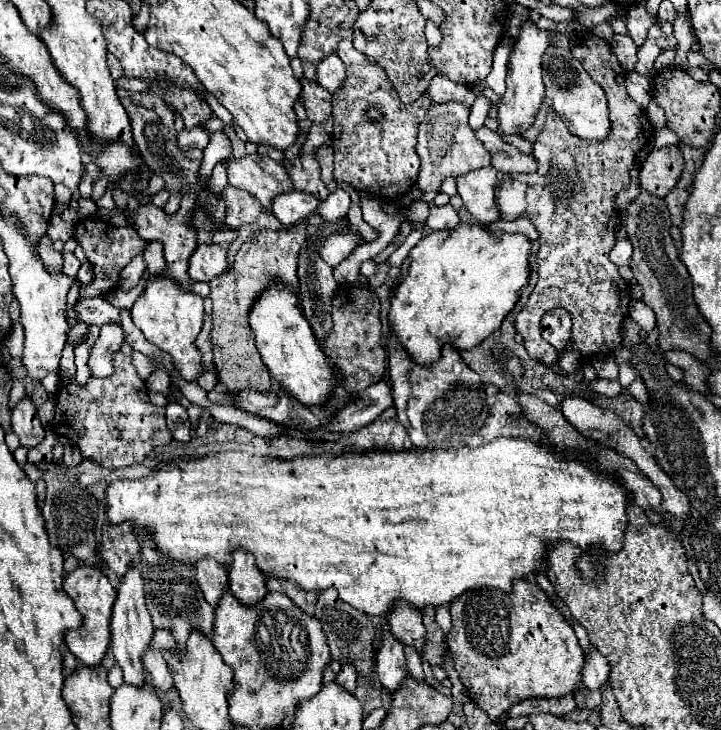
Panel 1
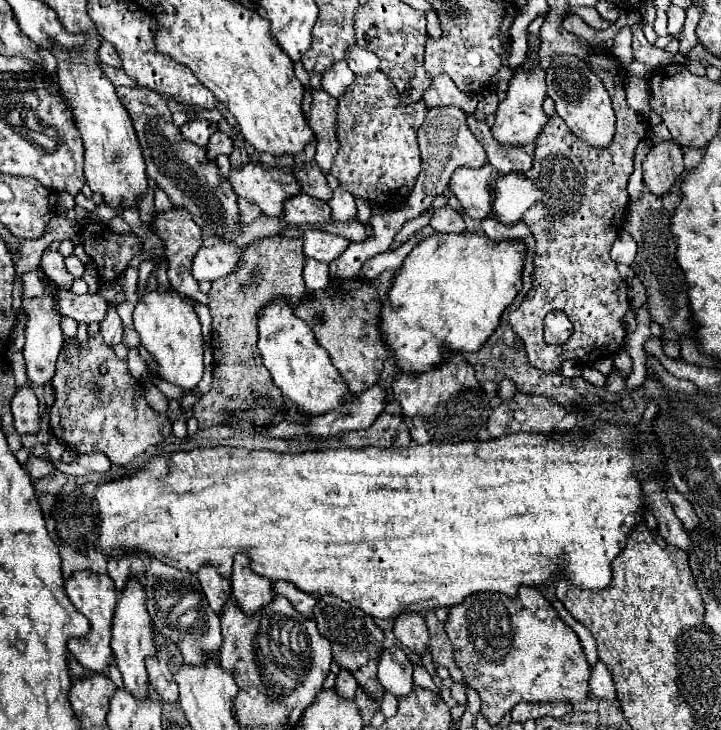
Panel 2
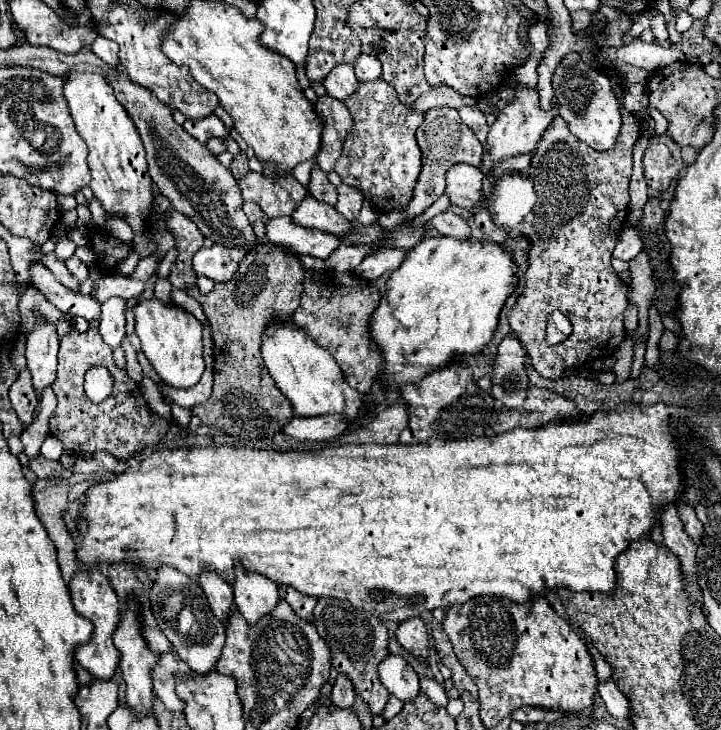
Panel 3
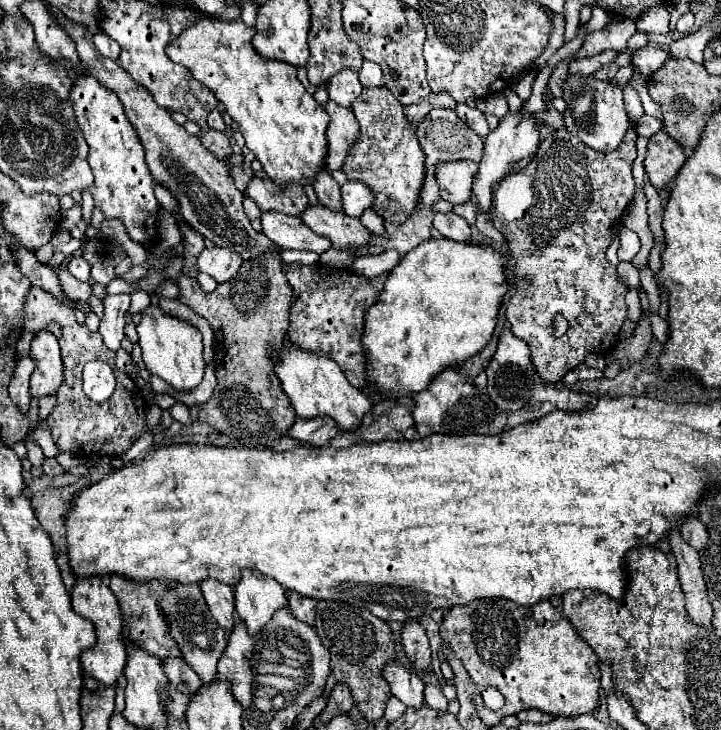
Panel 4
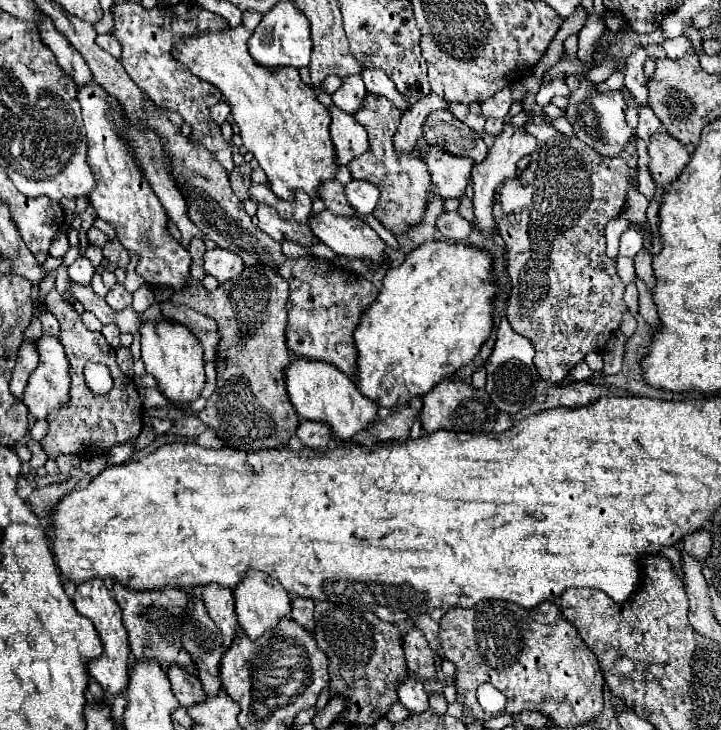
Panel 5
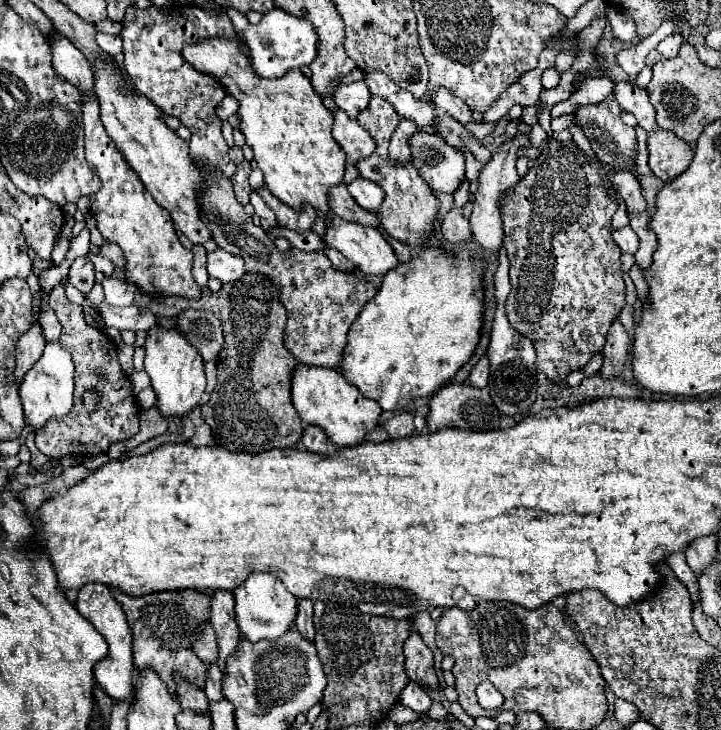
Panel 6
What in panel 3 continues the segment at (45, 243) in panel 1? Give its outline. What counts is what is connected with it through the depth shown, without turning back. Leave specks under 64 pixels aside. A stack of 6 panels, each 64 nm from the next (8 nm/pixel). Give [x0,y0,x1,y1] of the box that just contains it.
[42,252,78,290]

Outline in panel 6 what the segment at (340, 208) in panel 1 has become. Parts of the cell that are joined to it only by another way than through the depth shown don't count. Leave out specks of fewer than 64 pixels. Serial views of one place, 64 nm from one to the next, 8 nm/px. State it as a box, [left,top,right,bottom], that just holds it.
[348,178,382,212]

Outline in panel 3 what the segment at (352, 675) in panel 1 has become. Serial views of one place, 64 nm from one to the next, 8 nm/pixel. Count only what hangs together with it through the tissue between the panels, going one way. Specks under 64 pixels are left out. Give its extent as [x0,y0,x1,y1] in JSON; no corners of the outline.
[332,674,356,708]

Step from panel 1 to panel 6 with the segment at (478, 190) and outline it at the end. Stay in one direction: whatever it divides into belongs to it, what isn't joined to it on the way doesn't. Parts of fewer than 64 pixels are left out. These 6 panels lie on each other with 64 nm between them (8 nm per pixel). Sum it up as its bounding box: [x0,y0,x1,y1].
[410,132,464,192]

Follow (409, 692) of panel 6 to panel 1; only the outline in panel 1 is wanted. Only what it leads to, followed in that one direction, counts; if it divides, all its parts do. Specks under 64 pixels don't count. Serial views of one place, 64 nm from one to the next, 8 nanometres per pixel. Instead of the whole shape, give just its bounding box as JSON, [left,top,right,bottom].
[376,630,406,692]

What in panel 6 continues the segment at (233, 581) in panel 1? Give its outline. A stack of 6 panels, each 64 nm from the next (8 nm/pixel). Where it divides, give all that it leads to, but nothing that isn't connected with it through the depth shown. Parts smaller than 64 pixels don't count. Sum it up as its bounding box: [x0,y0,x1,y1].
[234,572,296,642]

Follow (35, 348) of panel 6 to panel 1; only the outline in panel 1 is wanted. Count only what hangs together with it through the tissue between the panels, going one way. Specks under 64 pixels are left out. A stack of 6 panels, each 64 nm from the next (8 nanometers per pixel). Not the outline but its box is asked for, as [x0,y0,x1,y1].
[10,398,44,448]

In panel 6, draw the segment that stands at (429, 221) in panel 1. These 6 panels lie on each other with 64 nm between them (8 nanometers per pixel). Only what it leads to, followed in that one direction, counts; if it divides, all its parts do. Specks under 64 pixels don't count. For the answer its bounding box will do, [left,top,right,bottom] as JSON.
[440,208,472,244]

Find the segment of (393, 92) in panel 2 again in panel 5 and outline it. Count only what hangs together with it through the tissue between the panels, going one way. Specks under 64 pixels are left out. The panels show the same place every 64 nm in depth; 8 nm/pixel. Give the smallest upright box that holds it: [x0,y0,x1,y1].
[348,92,432,234]

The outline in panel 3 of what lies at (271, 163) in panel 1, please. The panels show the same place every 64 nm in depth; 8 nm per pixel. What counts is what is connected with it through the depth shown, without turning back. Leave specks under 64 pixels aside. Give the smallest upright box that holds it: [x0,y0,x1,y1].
[238,172,306,218]

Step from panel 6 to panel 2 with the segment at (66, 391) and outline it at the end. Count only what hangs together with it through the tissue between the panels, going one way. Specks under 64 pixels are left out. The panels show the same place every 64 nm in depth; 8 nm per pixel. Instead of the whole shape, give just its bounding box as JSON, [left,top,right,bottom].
[20,268,64,386]

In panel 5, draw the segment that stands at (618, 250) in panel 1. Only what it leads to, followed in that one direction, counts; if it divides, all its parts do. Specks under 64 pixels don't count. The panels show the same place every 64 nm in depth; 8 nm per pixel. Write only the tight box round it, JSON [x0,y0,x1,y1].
[618,228,642,258]

